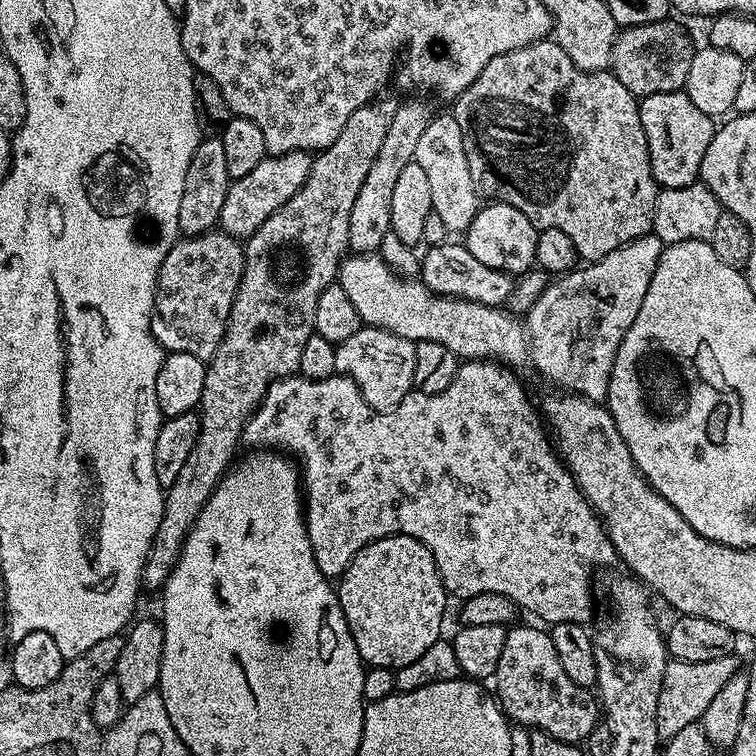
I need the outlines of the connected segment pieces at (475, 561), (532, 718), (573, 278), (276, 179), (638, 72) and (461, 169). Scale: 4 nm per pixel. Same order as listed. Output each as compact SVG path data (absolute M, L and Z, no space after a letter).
M481 358L478 360L466 360L461 363L460 369L454 374L454 382L450 382L450 386L446 386L446 390L442 390L442 394L422 394L418 391L411 391L406 398L402 398L402 402L397 408L392 408L388 412L379 412L370 407L366 402L366 398L362 398L362 394L358 390L356 383L349 376L333 374L331 376L322 376L313 378L303 374L295 376L285 376L283 380L275 380L274 383L266 390L264 400L252 413L252 417L244 424L244 434L242 437L245 445L248 446L280 446L276 444L288 444L292 448L291 455L298 461L299 467L302 469L302 500L306 505L304 509L304 524L308 528L308 537L310 538L310 546L314 550L314 562L318 562L318 570L322 570L322 574L329 578L338 578L346 570L346 566L350 566L350 562L354 558L354 554L358 554L358 550L362 550L366 545L372 544L376 540L381 540L387 536L409 536L418 542L422 542L422 546L426 546L426 550L430 550L430 554L436 563L438 574L444 583L444 591L453 597L467 598L474 594L506 594L506 598L510 598L516 604L517 609L533 612L540 621L545 625L561 624L562 622L574 622L575 624L587 625L588 619L592 616L592 571L595 568L604 568L607 564L616 564L618 557L616 550L608 532L604 528L604 522L597 516L595 510L589 504L587 498L580 493L580 488L576 484L576 479L568 472L568 468L564 465L564 461L560 459L557 449L554 447L553 441L550 439L549 429L546 427L545 421L542 419L541 413L532 405L532 400L528 397L528 392L524 389L524 384L515 376L511 367L505 366L503 363L497 362L492 358Z
M509 627L506 631L506 643L502 645L494 677L494 695L500 709L513 725L545 732L562 742L579 745L584 742L580 740L586 739L596 728L597 697L589 689L578 686L578 682L571 680L566 670L562 670L552 637L543 627L516 627Z
M656 235L639 236L600 260L585 263L553 279L542 298L538 298L538 302L534 302L534 306L526 314L530 364L565 393L585 396L587 400L597 402L607 401L610 370L614 370L618 346L622 338L626 338L626 330L630 330L634 318L638 318L638 310L642 310L642 298L646 298L646 290L650 290L650 278L654 278L658 258L665 247Z
M290 150L277 156L267 155L262 162L258 162L258 166L254 166L254 170L250 170L250 174L242 174L242 178L231 181L226 202L222 202L219 231L237 238L253 236L258 226L262 226L262 222L274 214L274 210L290 202L290 198L294 198L294 194L302 188L302 182L306 182L310 174L313 159L313 153L302 150Z
M675 18L646 22L642 26L621 27L616 33L616 41L612 47L612 62L610 71L612 75L626 86L636 97L643 98L650 94L666 94L667 92L681 91L686 82L686 74L690 74L690 62L694 62L697 45L692 44L688 32Z
M433 115L426 130L422 130L415 162L422 166L427 175L435 219L440 219L441 226L448 232L467 232L470 222L474 222L476 212L482 207L482 197L474 186L474 178L470 178L470 166L466 162L466 150L462 146L462 130L453 116Z

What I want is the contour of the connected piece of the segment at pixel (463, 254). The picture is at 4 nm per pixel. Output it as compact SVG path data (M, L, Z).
M460 242L436 244L428 253L423 253L419 279L434 294L478 302L491 308L507 305L514 283L513 273L494 270L490 266L478 262L478 258L474 258L474 254L470 254L470 250Z

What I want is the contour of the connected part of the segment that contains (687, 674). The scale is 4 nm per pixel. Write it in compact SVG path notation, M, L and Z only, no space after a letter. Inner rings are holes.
M735 655L714 658L711 662L682 662L681 660L669 659L666 666L666 674L662 678L662 690L658 694L658 734L661 741L667 742L682 726L690 726L697 723L703 717L704 711L714 702L718 690L730 682L730 678L737 675Z

